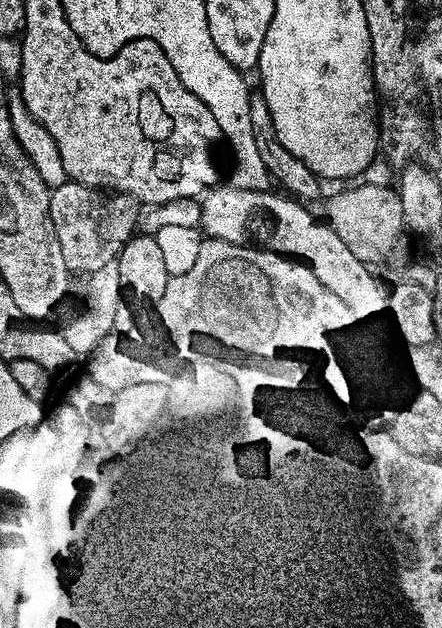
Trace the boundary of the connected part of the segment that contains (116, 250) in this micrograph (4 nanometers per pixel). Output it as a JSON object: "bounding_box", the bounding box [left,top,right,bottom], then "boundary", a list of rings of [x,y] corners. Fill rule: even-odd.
{"bounding_box":[50,180,142,277],"boundary":[[[69,180],[51,190],[50,195],[50,219],[71,274],[80,273],[82,277],[89,277],[119,260],[126,243],[137,232],[142,217],[140,201],[125,193],[94,189]]]}

